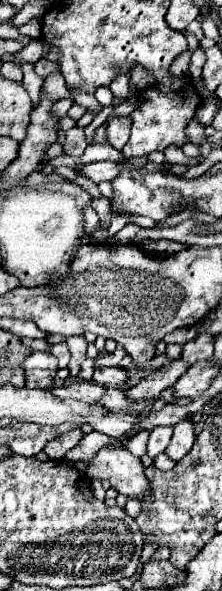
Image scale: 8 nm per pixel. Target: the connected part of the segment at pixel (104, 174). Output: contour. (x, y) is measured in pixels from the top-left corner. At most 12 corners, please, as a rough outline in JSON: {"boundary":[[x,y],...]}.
{"boundary":[[117,162],[77,166],[95,184],[113,180],[123,170]]}

